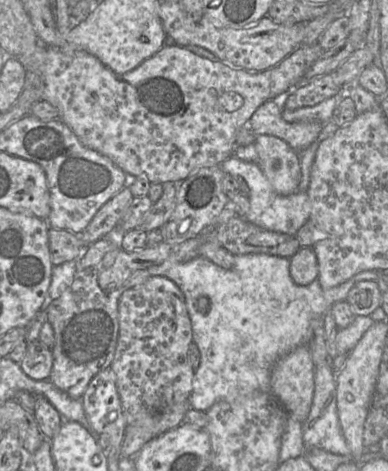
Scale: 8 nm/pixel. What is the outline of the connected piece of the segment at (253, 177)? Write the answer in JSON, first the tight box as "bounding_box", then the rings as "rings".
{"bounding_box":[221,155,311,236],"rings":[[[234,155],[226,159],[221,168],[225,174],[242,177],[249,188],[250,209],[243,217],[250,223],[268,231],[295,236],[297,231],[309,220],[311,205],[307,191],[283,196],[275,192],[272,185],[255,162],[242,161]]]}

